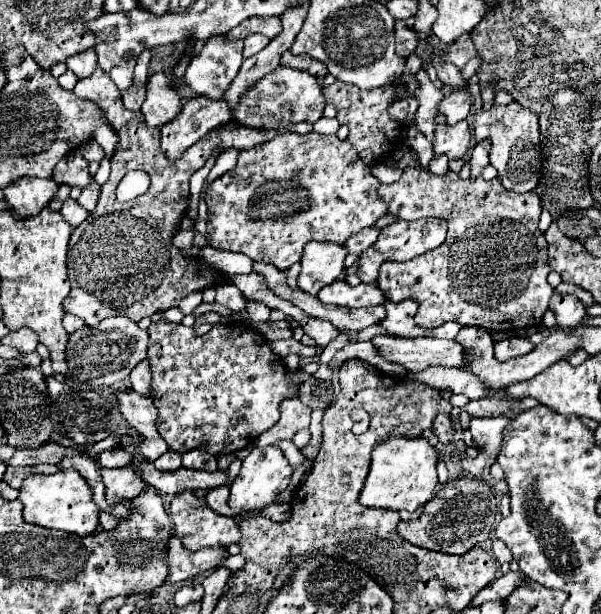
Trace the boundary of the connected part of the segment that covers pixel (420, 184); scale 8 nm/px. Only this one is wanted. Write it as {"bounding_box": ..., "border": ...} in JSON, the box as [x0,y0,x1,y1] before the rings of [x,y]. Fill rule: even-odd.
{"bounding_box":[376,165,554,331],"border":[[[406,165],[396,183],[378,187],[378,197],[388,205],[388,215],[394,215],[396,219],[440,217],[448,221],[448,237],[436,251],[428,251],[412,261],[384,261],[380,265],[376,283],[384,297],[394,303],[414,299],[420,305],[416,315],[416,323],[420,327],[436,329],[446,321],[478,325],[488,331],[516,331],[530,325],[540,327],[554,289],[546,281],[550,273],[546,239],[538,229],[542,205],[534,191],[510,193],[508,189],[502,189],[498,179],[484,181],[482,177],[476,177],[462,181],[454,171],[434,175],[422,165]]]}

